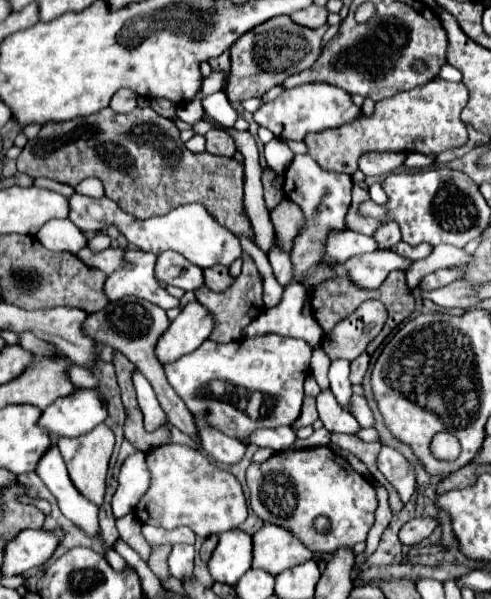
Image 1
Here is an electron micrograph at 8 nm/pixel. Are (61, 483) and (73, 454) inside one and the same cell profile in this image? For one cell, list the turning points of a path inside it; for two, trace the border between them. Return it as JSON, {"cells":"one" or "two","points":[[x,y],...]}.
{"cells":"two","points":[[55,442],[62,453],[62,458],[66,463],[72,484],[74,484],[77,491],[85,499],[99,507]]}

